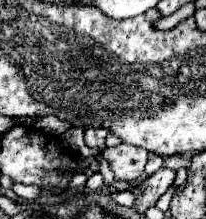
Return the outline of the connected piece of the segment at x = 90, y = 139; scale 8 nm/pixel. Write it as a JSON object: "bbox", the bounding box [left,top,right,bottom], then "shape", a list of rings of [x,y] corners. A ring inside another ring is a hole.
{"bbox":[85,128,107,150],"shape":[[[87,128],[85,130],[85,144],[89,148],[99,148],[99,150],[105,150],[105,138],[107,138],[107,130],[105,128]]]}

